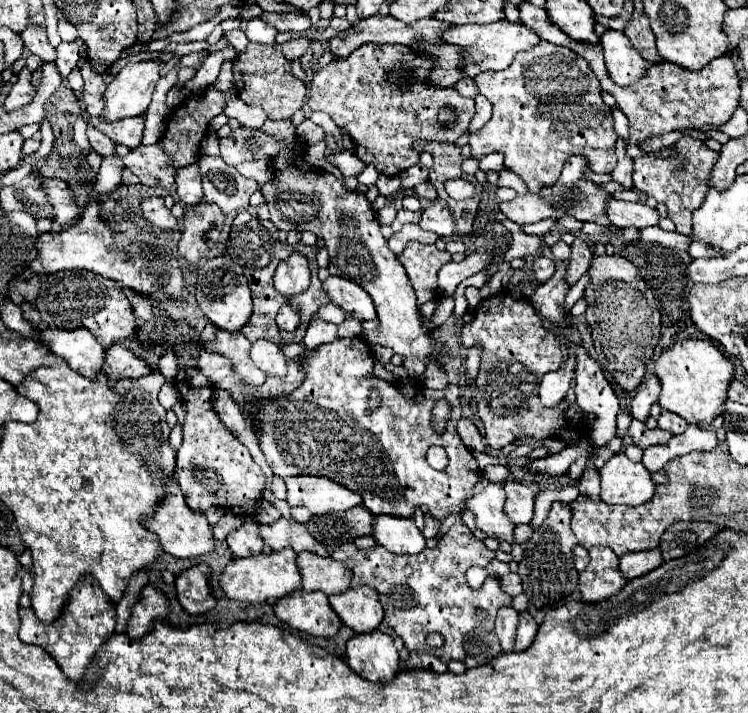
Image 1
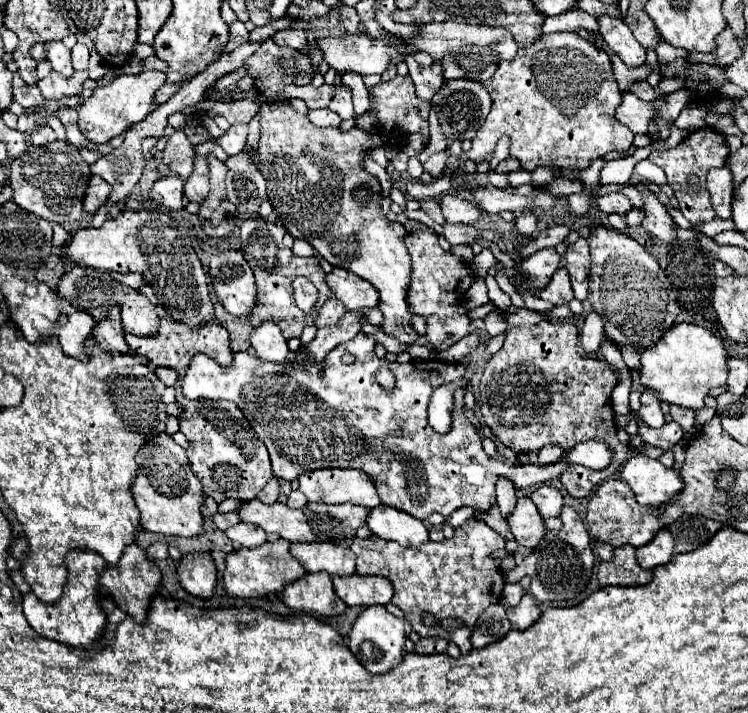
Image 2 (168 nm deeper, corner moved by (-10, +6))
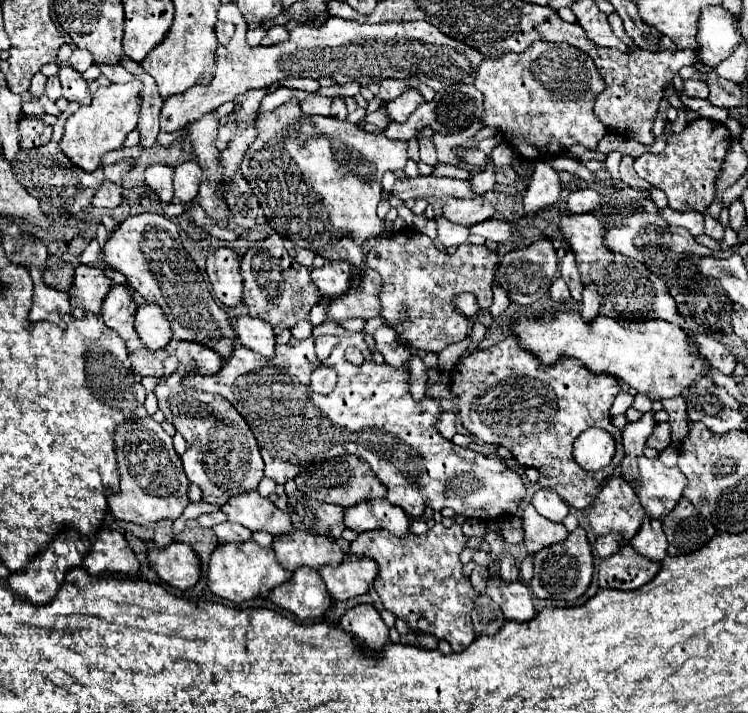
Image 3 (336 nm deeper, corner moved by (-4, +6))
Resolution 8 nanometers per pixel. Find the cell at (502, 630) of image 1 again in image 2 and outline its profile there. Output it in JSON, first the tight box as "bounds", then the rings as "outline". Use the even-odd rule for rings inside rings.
{"bounds":[501,583,523,609],"outline":[[[513,583],[513,585],[505,585],[505,591],[503,591],[503,597],[501,597],[501,603],[505,605],[505,609],[513,607],[515,603],[519,603],[519,599],[523,597],[523,589],[519,583]]]}

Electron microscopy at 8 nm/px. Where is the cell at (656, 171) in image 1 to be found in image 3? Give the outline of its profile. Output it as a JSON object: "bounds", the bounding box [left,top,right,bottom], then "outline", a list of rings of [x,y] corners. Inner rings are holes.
{"bounds":[635,119,731,213],"outline":[[[695,119],[675,135],[671,121],[665,121],[665,131],[669,131],[667,145],[661,153],[645,153],[635,159],[635,171],[639,177],[647,179],[653,187],[665,191],[669,207],[675,211],[699,211],[703,213],[715,197],[715,185],[731,147],[731,135],[727,127],[713,119]]]}

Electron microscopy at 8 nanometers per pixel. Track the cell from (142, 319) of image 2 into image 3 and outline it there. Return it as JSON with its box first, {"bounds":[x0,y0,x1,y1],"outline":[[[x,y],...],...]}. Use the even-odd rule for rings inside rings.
{"bounds":[135,305,173,351],"outline":[[[139,305],[135,313],[135,331],[139,333],[143,345],[151,351],[165,347],[173,339],[171,323],[157,305]]]}

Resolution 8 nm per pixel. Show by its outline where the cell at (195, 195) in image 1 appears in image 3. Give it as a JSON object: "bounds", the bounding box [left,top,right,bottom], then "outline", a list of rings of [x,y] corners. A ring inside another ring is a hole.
{"bounds":[173,161,201,203],"outline":[[[185,161],[175,165],[173,169],[173,185],[175,185],[175,197],[183,203],[189,203],[197,197],[201,183],[201,167],[195,161]]]}

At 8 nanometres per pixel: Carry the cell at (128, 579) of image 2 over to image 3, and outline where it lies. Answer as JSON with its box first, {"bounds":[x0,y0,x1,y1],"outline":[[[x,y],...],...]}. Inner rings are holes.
{"bounds":[83,529,139,575],"outline":[[[101,529],[95,539],[89,555],[85,557],[83,567],[91,575],[99,573],[127,573],[137,575],[139,573],[139,561],[127,541],[121,533],[111,529]]]}

